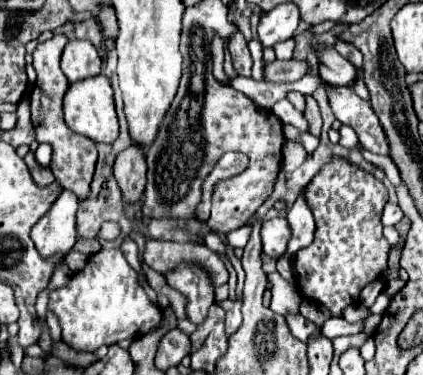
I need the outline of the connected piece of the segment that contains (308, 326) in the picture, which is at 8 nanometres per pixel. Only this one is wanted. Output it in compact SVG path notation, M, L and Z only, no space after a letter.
M300 313L296 315L286 315L286 321L288 321L288 327L292 331L292 335L300 341L306 341L314 331L318 331L318 327L310 321L306 321L306 317L302 317Z

